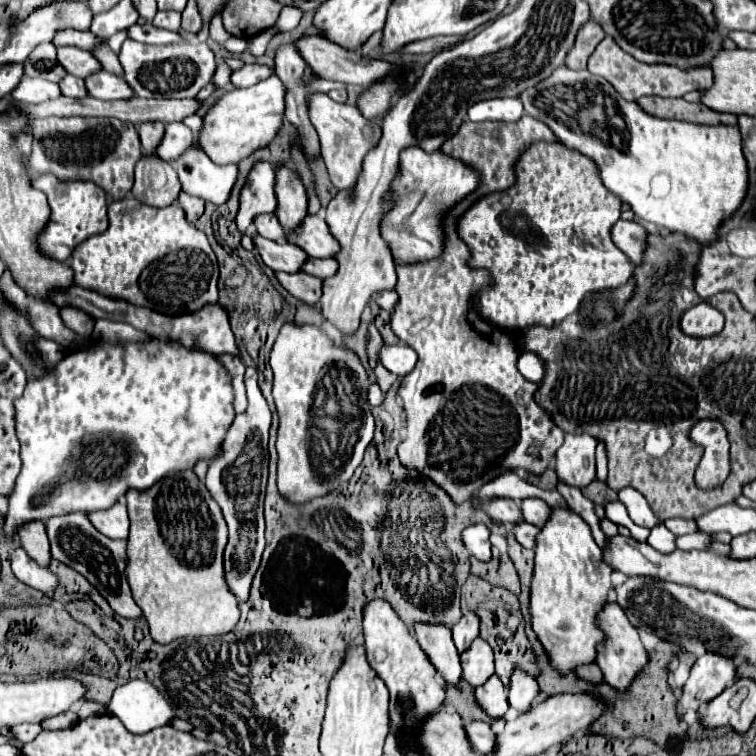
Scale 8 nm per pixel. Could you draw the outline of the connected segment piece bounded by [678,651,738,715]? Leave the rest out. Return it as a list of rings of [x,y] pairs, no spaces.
[[[706,651],[694,663],[688,681],[684,683],[684,695],[678,701],[678,713],[684,715],[688,709],[698,709],[702,701],[710,701],[720,695],[730,681],[736,679],[736,659]]]

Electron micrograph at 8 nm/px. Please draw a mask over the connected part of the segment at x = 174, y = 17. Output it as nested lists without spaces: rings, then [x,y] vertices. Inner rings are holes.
[[[158,11],[152,23],[162,29],[178,31],[180,29],[180,13],[178,11]]]

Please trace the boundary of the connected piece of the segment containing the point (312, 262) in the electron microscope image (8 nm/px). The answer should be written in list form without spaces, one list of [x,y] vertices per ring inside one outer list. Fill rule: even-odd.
[[[310,257],[302,269],[304,269],[308,275],[314,275],[314,277],[318,277],[318,279],[324,281],[324,279],[336,275],[336,271],[338,271],[338,261],[336,261],[334,257],[330,257],[330,259],[312,259],[312,257]]]

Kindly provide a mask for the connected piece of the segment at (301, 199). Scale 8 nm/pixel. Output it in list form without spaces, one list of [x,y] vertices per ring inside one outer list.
[[[280,167],[276,171],[276,195],[278,195],[278,211],[276,217],[286,227],[286,231],[296,231],[304,217],[308,215],[308,195],[306,187],[302,185],[300,177],[286,169]]]

